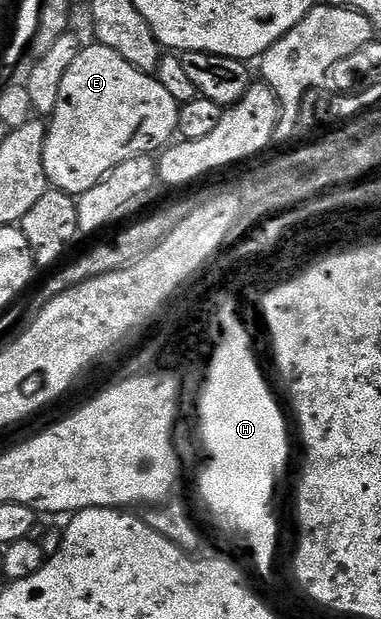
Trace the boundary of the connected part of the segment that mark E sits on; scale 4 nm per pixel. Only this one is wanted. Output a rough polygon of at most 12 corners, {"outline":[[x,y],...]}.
{"outline":[[78,49],[42,162],[76,196],[174,141],[178,102],[119,52]]}

